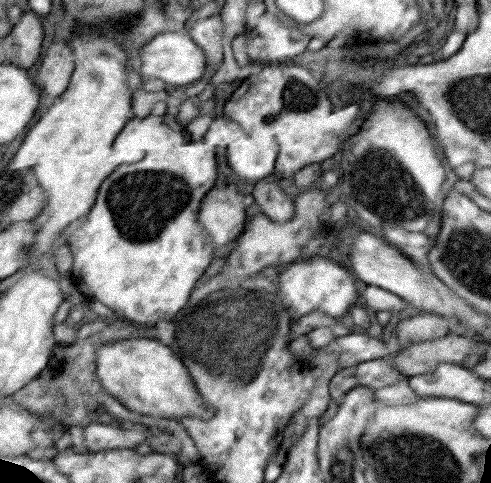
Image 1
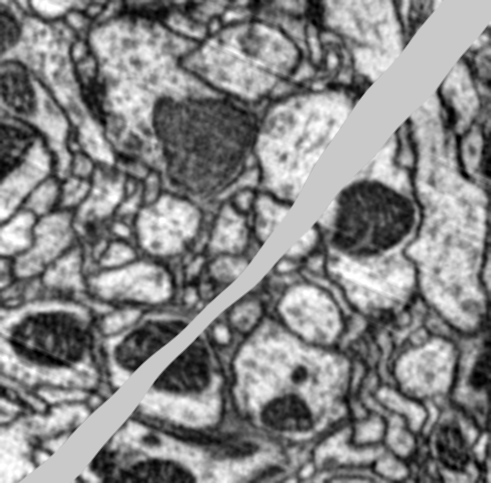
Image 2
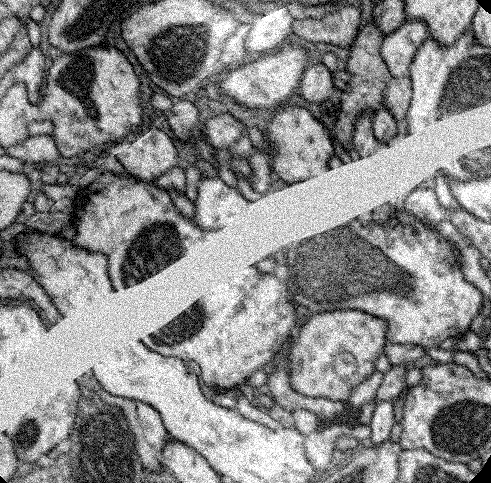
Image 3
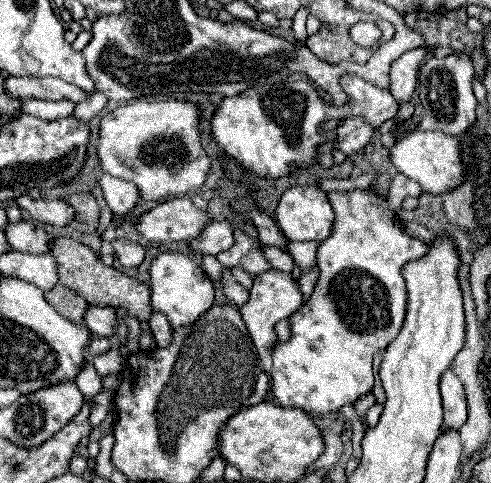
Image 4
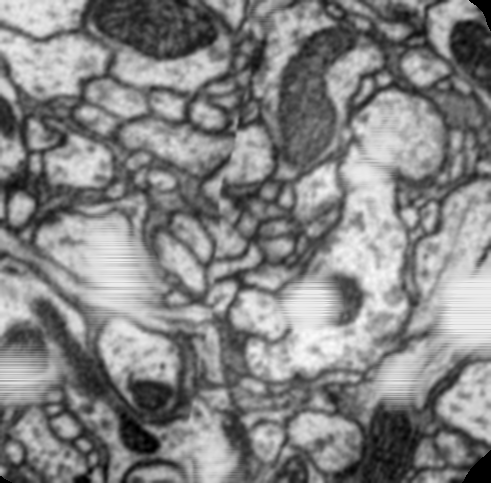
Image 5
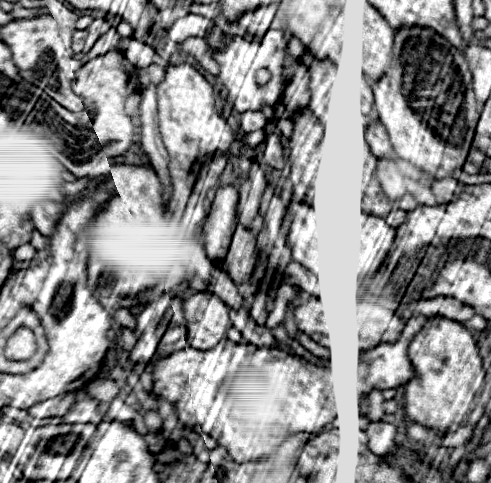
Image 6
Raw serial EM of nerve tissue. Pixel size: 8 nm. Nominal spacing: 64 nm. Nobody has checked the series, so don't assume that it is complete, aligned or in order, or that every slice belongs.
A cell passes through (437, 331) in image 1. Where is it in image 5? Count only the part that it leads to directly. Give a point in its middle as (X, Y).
(38, 137)

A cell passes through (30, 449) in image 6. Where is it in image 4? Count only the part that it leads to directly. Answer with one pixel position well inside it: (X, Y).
(444, 87)

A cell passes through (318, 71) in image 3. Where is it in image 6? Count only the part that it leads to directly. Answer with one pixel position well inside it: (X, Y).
(274, 154)

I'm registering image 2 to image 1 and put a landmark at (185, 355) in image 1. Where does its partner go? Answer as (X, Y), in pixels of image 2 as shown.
(225, 103)

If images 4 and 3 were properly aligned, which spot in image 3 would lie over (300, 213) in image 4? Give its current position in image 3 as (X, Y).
(151, 152)

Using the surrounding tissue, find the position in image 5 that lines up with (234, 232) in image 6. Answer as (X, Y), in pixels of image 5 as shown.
(202, 264)

